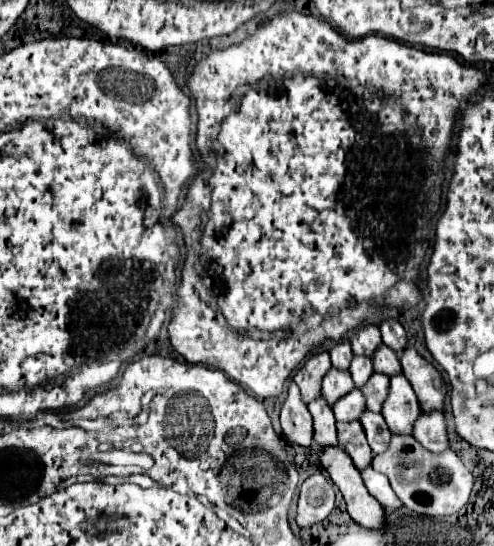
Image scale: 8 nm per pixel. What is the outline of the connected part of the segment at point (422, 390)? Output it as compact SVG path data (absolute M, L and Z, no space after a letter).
M414 347L404 349L400 363L404 377L410 381L410 385L418 395L422 411L424 413L442 411L446 397L446 383L438 373L438 369L432 363L428 363L424 357L420 357Z

